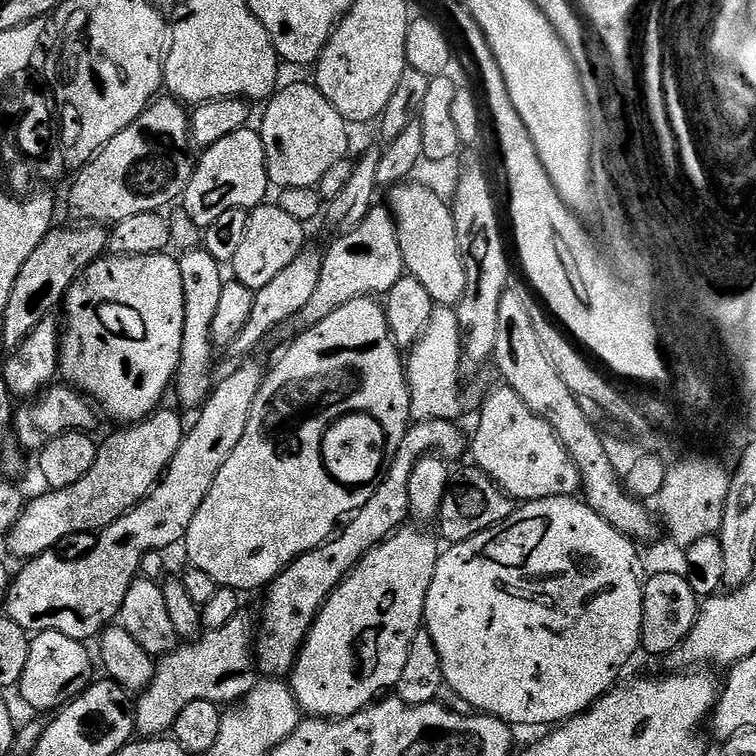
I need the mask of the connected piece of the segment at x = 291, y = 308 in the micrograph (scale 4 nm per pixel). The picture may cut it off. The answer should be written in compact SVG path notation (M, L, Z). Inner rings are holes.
M312 246L305 247L304 251L298 254L298 258L290 262L290 266L284 267L272 281L266 282L266 286L255 289L254 310L250 310L250 318L247 319L246 326L242 326L242 332L238 334L238 338L234 338L230 349L231 355L246 355L266 339L275 328L282 327L287 320L295 321L299 317L302 306L310 302L314 290L318 287L323 261L323 251L315 252Z

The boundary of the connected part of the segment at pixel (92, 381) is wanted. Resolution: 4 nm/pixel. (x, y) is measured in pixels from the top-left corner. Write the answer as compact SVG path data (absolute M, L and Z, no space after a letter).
M115 254L105 255L95 260L86 271L68 288L62 305L62 335L60 338L60 366L58 369L61 377L65 376L69 385L75 386L85 397L91 398L97 405L101 404L110 415L120 422L139 422L148 419L153 412L161 407L160 399L164 391L169 391L173 383L176 367L180 364L182 354L182 322L186 318L186 306L182 294L182 270L179 259L172 254L150 254L149 256L118 256Z

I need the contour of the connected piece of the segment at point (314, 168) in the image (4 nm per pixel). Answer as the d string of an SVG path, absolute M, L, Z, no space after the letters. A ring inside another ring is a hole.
M315 83L288 84L283 88L284 85L267 101L264 121L258 124L262 146L266 146L268 178L280 190L294 186L314 188L334 162L349 155L350 125L330 102L326 102Z

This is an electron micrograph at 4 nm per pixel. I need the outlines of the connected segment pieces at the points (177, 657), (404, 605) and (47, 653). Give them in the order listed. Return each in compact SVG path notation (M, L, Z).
M243 615L235 616L229 624L213 632L205 631L191 642L181 643L173 652L159 657L152 681L134 700L136 732L144 738L160 738L171 733L174 722L190 702L214 702L221 706L243 701L258 679L258 669L254 663L254 624L244 620Z
M412 527L397 528L387 540L370 549L321 606L290 673L292 693L301 713L312 718L345 720L381 699L387 688L388 691L395 689L402 678L406 658L410 658L410 646L422 631L426 594L430 582L434 582L434 570L442 555L435 535L427 536Z
M37 632L31 637L26 654L26 670L22 670L22 678L18 685L18 693L32 708L37 708L40 712L51 713L59 710L70 700L75 700L89 684L93 683L92 660L88 657L88 652L83 643L74 638L66 638L66 634L57 632Z

